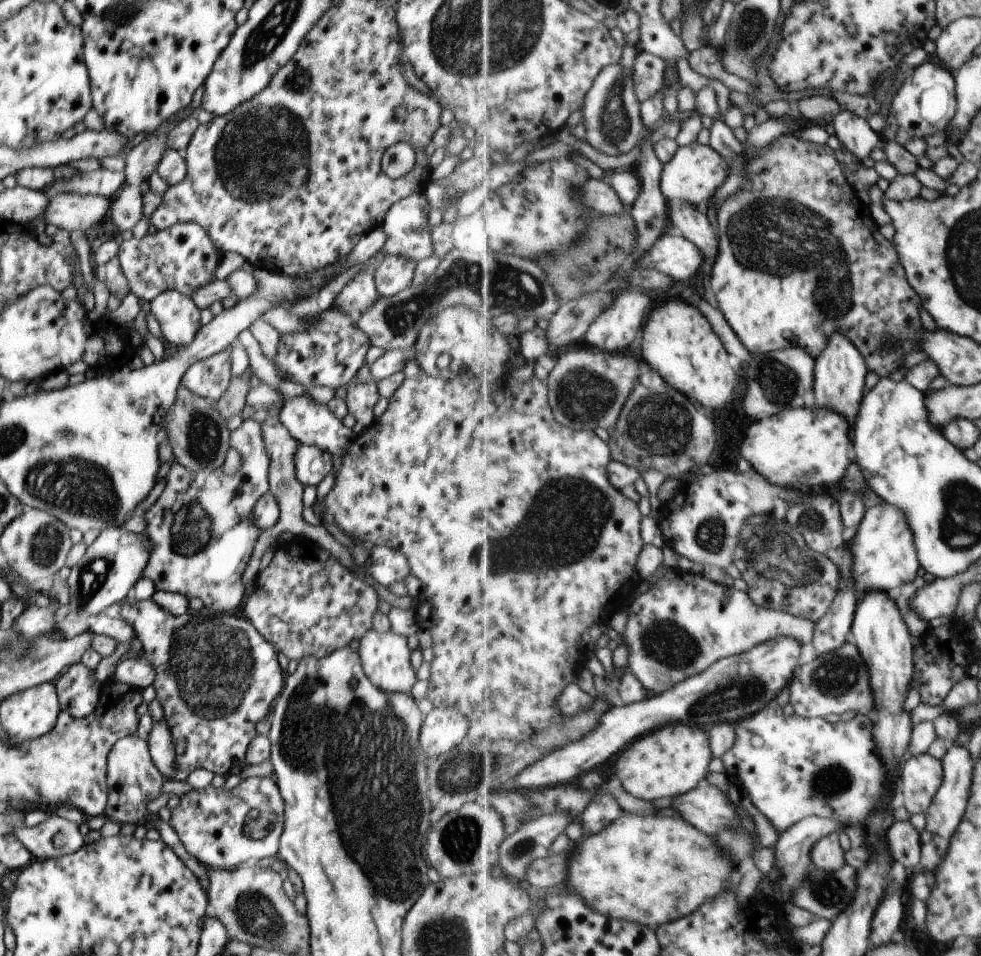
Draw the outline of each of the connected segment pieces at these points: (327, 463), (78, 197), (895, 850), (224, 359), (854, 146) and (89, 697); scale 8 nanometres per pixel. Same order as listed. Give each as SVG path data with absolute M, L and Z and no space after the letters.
M299 445L294 454L294 473L303 487L317 483L332 468L331 455L311 445Z
M76 192L53 194L44 211L44 222L68 232L85 231L107 216L110 201L101 195L82 195Z
M895 821L886 834L888 851L906 871L918 870L922 859L922 834L910 821Z
M223 349L190 364L181 375L179 386L213 402L224 394L230 379L229 350Z
M849 111L836 115L833 118L833 126L844 148L859 161L869 158L871 152L883 143L883 138L869 126L867 119L857 117Z
M80 660L70 664L54 684L60 710L67 711L73 718L84 718L96 707L100 686L101 683L93 677L93 671L89 670Z

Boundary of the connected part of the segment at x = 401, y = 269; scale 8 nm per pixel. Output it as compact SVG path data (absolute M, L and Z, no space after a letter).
M385 255L374 268L372 279L376 291L382 297L390 297L410 285L414 260L404 256Z

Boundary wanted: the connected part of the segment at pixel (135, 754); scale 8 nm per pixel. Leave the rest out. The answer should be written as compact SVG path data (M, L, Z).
M136 734L116 740L106 756L106 820L114 820L121 825L133 825L135 828L139 825L149 825L150 815L145 806L161 794L163 783L161 773L152 764L145 741L139 739Z

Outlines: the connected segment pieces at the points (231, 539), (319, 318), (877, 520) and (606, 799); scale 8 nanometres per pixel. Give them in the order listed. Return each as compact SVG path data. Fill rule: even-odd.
M245 419L230 432L229 446L241 455L239 471L226 476L221 468L210 471L189 472L177 461L170 459L170 469L163 491L144 512L146 527L143 533L152 544L150 555L141 576L148 578L157 591L171 591L185 596L199 598L203 612L214 616L231 614L241 604L245 594L242 574L249 562L254 542L261 532L252 523L252 508L268 492L269 457L262 441L261 424L252 419Z
M331 306L311 317L297 332L279 335L272 362L282 378L301 384L303 389L327 386L335 391L339 386L346 386L365 364L369 346L365 333L351 317Z
M885 502L874 507L869 506L867 516L853 538L853 574L858 594L863 596L877 589L889 592L913 582L918 577L920 558L916 536L910 527L908 514L902 508Z
M598 795L584 810L582 825L587 837L603 832L610 824L623 816L623 810L612 795Z

